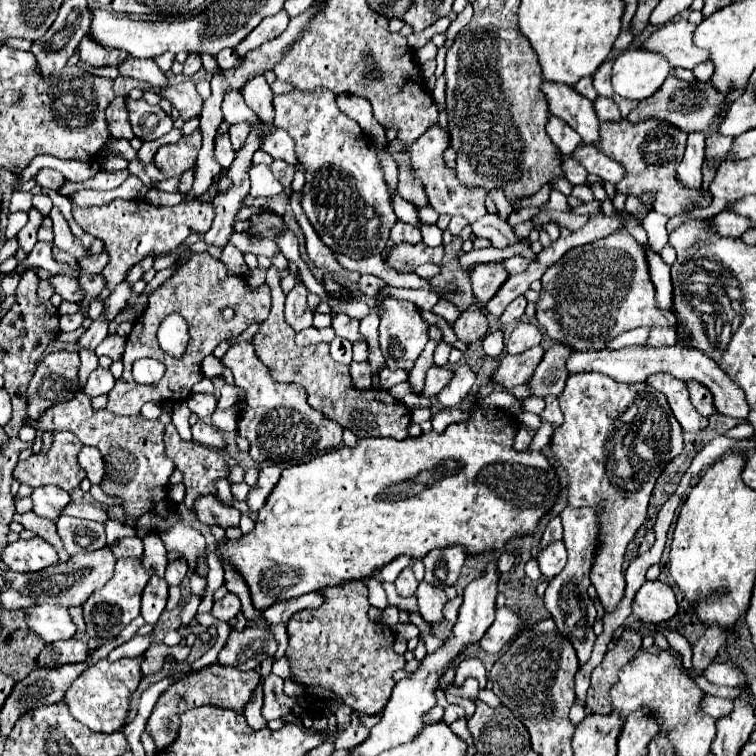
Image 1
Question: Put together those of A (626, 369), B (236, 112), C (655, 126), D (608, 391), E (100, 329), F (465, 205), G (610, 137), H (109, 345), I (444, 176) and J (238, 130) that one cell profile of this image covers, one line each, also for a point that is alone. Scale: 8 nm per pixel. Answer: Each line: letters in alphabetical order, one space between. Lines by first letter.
A
B
C G
D
E
F I
H
J

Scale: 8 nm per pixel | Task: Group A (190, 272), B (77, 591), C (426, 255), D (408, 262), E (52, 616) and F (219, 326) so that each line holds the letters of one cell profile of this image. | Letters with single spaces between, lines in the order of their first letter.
A F
B
C D
E

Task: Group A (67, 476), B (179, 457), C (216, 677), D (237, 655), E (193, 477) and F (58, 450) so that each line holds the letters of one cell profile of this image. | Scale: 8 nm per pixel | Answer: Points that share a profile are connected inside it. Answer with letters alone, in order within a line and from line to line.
A F
B E
C
D

